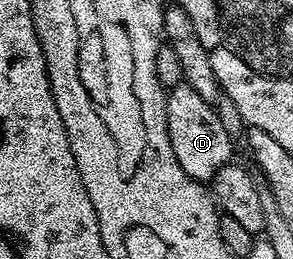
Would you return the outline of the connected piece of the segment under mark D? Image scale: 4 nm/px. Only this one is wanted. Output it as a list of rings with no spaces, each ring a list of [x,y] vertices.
[[[185,81],[167,91],[164,103],[170,148],[174,148],[178,164],[182,164],[182,172],[186,172],[186,176],[190,176],[195,182],[211,183],[218,168],[233,161],[234,138],[226,132],[219,109],[213,103],[202,100],[202,96],[198,96],[198,92],[194,92],[194,88],[190,88],[190,84]]]

